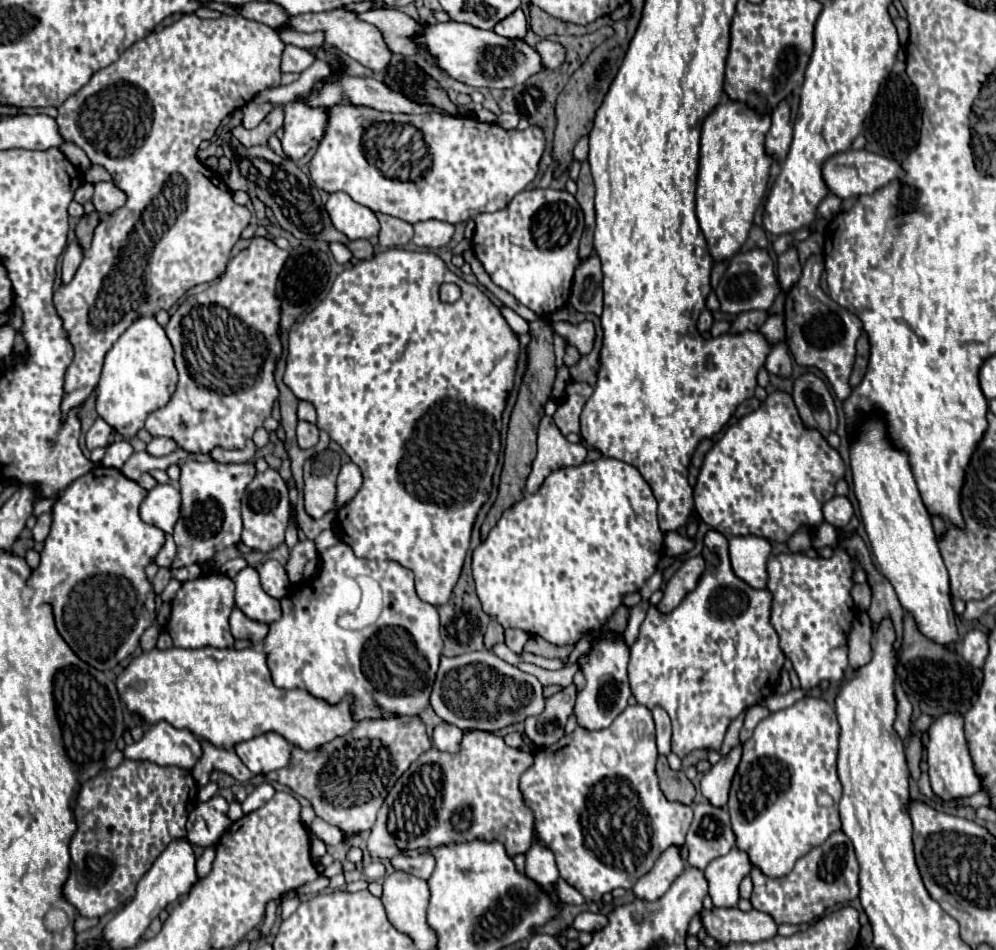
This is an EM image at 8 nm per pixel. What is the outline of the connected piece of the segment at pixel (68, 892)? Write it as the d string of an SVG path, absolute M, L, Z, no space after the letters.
M123 760L117 768L103 768L95 778L81 786L75 822L77 832L71 840L71 874L65 882L65 898L79 910L81 916L103 916L117 910L123 902L135 896L137 882L153 866L159 854L175 838L185 838L185 822L189 810L197 804L197 782L191 778L191 770L179 770L179 766L155 766L153 762Z

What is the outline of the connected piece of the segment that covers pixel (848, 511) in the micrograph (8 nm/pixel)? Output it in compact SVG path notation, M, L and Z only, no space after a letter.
M833 496L829 502L823 504L823 516L835 528L843 528L853 516L853 506L845 496Z

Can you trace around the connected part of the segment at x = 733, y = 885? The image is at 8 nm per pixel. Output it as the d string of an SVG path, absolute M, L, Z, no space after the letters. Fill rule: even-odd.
M733 848L729 854L715 858L703 872L709 884L709 896L715 906L737 906L739 882L751 872L751 862L745 852Z

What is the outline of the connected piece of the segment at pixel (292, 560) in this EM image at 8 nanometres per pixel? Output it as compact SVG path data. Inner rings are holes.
M303 542L303 544L297 544L293 550L291 550L291 556L287 560L287 576L291 580L291 584L299 586L303 582L303 568L309 560L317 558L317 550L315 550L315 544L313 542Z

